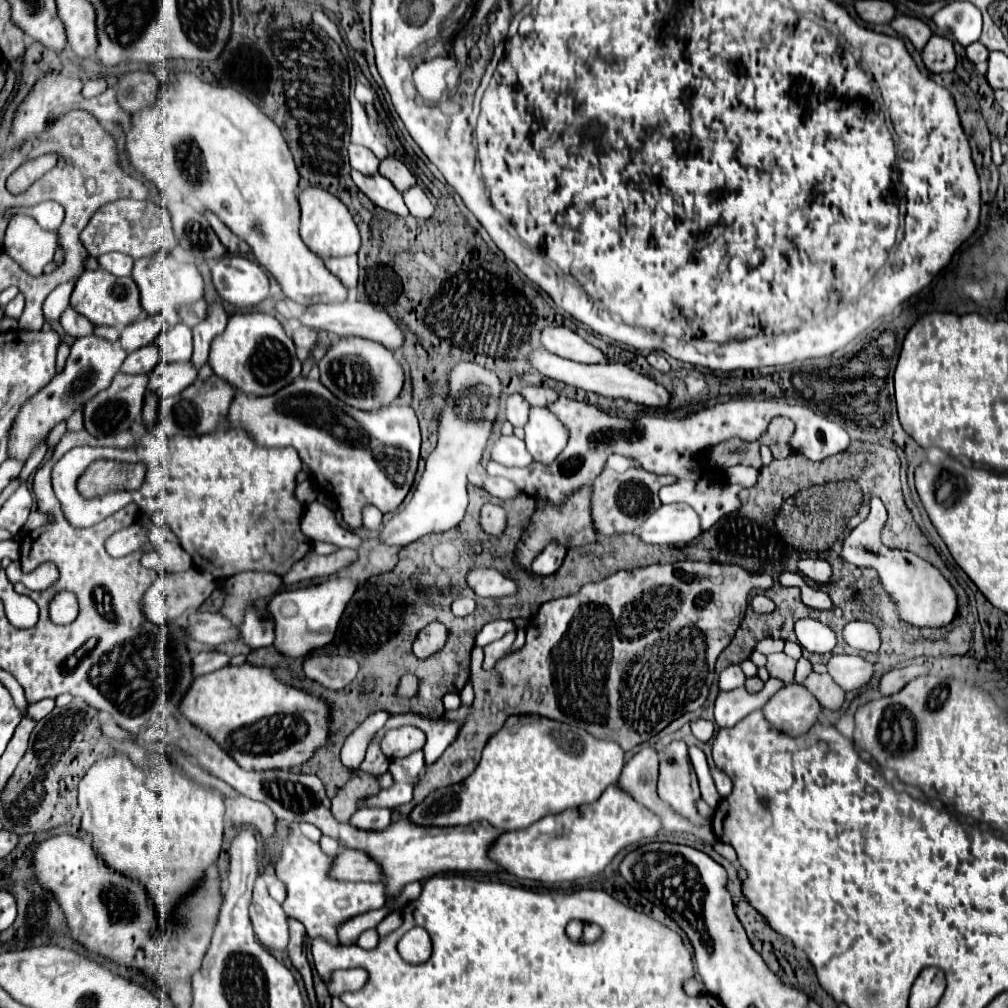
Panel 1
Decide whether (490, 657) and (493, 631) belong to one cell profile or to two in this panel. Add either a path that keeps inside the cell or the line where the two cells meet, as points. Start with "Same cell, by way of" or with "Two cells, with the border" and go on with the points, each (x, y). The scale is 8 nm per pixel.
Two cells, with the border (484, 648), (484, 646), (500, 640), (506, 634), (513, 631), (516, 632)

